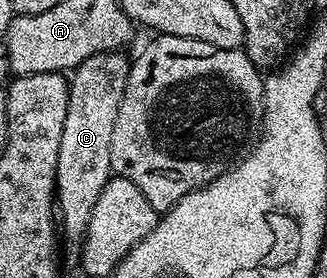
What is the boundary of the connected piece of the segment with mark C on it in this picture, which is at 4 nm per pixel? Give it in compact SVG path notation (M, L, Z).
M100 51L78 67L74 67L69 79L69 100L67 117L63 121L63 141L59 141L59 161L57 162L57 193L55 196L55 215L59 220L59 231L69 240L64 240L63 251L73 257L81 254L81 240L87 233L87 221L91 221L91 209L99 201L103 185L111 177L111 133L115 133L115 117L119 117L119 105L127 89L127 77L131 66L130 60L124 59L121 51Z

